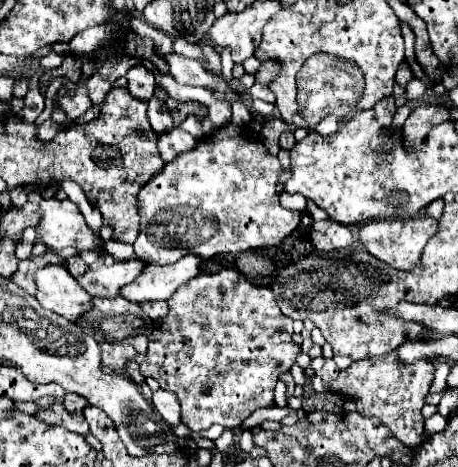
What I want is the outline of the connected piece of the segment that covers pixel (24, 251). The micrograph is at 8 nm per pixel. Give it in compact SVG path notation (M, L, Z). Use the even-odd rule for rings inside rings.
M28 227L24 229L22 232L22 238L18 243L18 247L16 247L16 257L18 259L22 259L22 261L28 261L28 259L32 259L32 247L34 247L34 243L30 243L30 241L26 241L26 232L30 232L28 230L35 230L34 227Z

